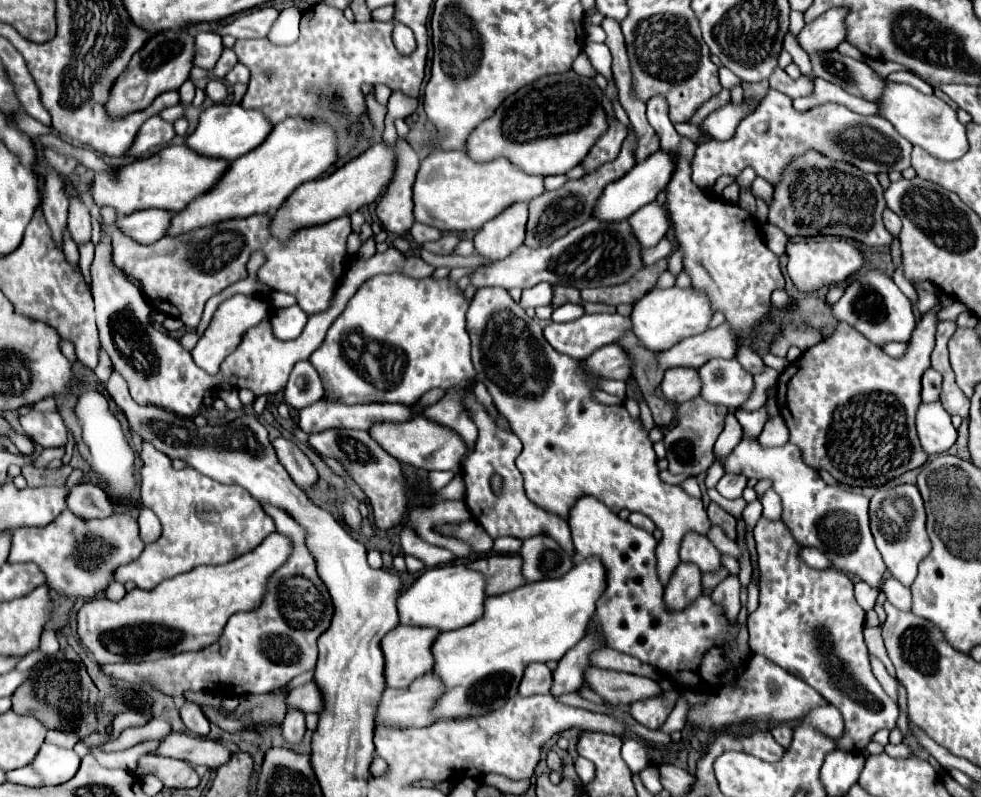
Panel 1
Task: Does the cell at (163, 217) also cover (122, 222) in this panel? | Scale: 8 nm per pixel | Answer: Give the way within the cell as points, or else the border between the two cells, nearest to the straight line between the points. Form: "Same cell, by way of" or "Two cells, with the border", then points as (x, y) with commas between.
Same cell, by way of (142, 218)

